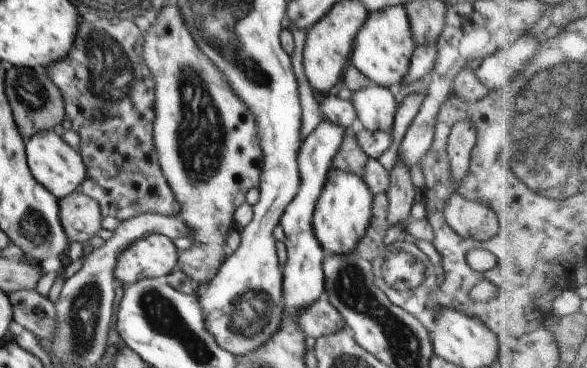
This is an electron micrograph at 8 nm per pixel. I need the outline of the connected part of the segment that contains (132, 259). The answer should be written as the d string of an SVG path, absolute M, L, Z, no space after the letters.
M145 236L121 251L114 276L123 286L147 278L166 277L177 266L178 252L167 236Z

